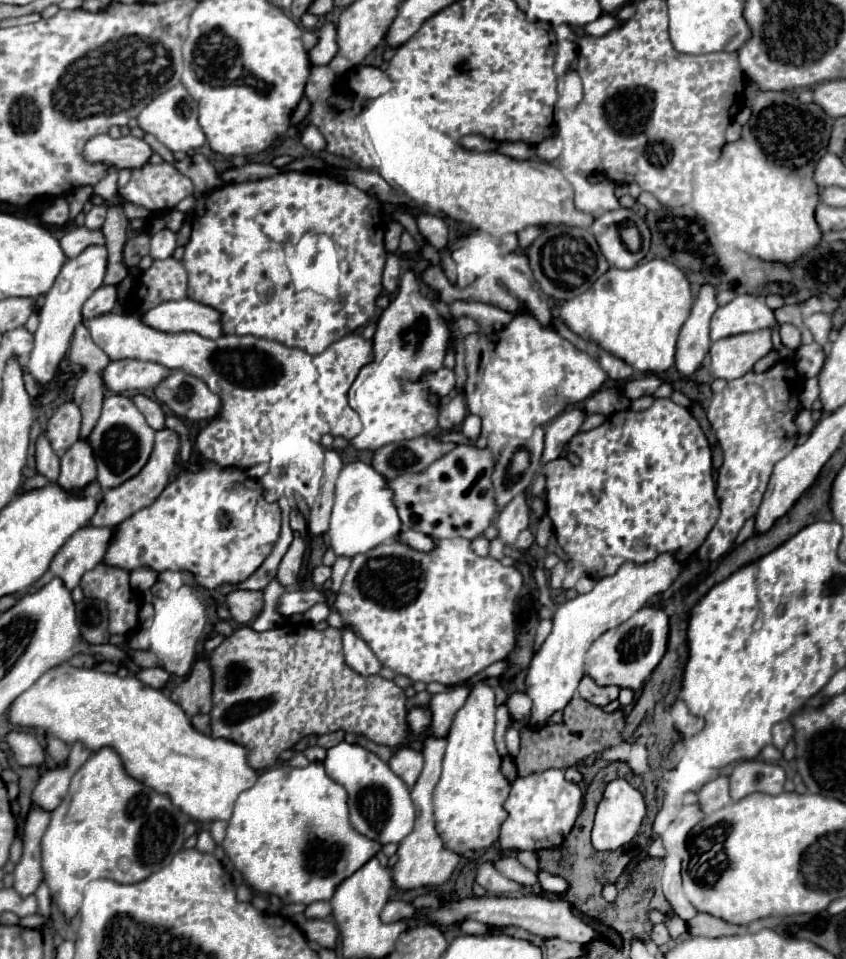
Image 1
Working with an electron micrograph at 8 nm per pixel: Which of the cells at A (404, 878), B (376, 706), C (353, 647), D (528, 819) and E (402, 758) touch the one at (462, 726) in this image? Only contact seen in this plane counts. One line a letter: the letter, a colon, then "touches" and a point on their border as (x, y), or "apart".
A: touches (432, 803)
B: apart
C: apart
D: touches (507, 813)
E: apart

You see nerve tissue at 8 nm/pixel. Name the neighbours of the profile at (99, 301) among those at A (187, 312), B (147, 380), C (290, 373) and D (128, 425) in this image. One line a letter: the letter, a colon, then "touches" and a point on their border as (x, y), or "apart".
A: apart
B: apart
C: touches (99, 315)
D: apart

